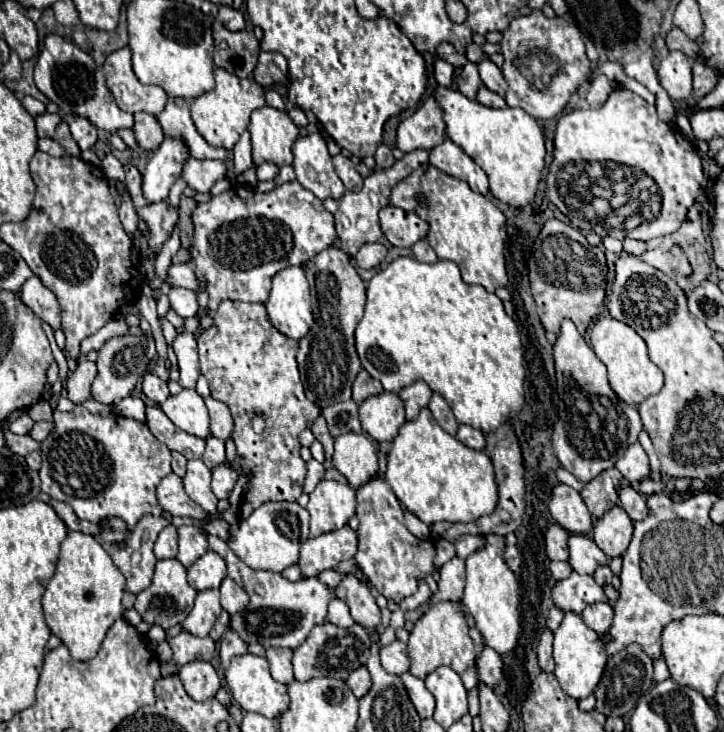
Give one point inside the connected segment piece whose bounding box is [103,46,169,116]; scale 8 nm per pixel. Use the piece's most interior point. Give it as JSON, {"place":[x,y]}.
{"place":[132,96]}

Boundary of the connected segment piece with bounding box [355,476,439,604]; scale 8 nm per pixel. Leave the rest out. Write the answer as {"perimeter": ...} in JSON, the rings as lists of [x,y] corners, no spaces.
{"perimeter":[[[373,478],[357,490],[357,516],[359,516],[359,550],[357,564],[371,584],[385,598],[401,604],[403,598],[417,592],[421,580],[427,574],[439,572],[435,566],[435,540],[421,540],[413,536],[403,524],[403,510],[397,496],[391,492],[389,484],[383,478]]]}

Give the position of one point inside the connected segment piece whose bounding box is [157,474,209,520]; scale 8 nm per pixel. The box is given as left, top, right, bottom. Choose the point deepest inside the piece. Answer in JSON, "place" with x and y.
{"place":[170,493]}

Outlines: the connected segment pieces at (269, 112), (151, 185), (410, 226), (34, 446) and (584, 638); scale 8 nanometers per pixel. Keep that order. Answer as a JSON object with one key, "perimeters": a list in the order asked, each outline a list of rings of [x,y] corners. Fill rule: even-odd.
{"perimeters":[[[[263,106],[259,110],[253,110],[251,114],[249,134],[253,148],[253,166],[245,170],[241,176],[237,176],[237,182],[241,186],[253,188],[257,182],[255,166],[259,166],[261,162],[273,162],[277,166],[293,162],[291,148],[299,136],[299,130],[287,116],[287,112]]],[[[167,136],[147,164],[143,174],[143,192],[149,204],[167,198],[169,188],[183,172],[183,162],[189,158],[189,148],[181,138]]],[[[395,206],[381,208],[379,220],[385,238],[399,248],[411,248],[415,242],[423,240],[429,232],[429,224],[421,220],[415,212],[407,212]]],[[[5,432],[5,438],[7,438],[7,448],[11,448],[13,452],[17,452],[19,456],[27,456],[27,454],[31,454],[33,450],[39,450],[41,448],[41,442],[37,442],[37,440],[33,440],[29,434],[25,434],[25,436],[17,436],[17,434],[13,434],[13,432]]],[[[567,612],[563,622],[559,624],[559,628],[555,630],[553,658],[555,658],[555,672],[553,674],[557,676],[565,694],[575,700],[587,698],[597,688],[597,684],[603,676],[603,670],[605,670],[605,664],[607,664],[605,646],[603,646],[599,634],[593,632],[591,628],[587,628],[583,624],[581,616],[575,612]]]]}

